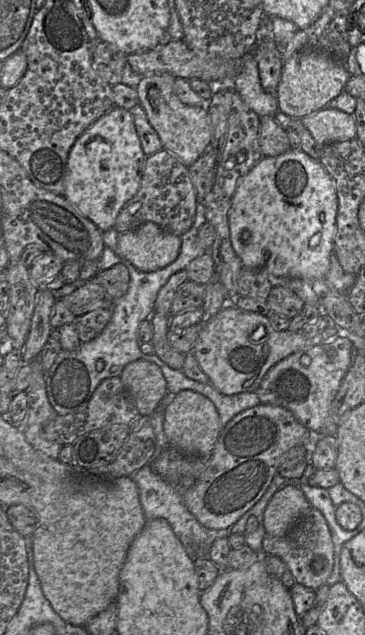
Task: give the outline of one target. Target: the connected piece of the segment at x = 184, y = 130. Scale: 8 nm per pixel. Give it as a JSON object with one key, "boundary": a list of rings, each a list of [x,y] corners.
{"boundary":[[[169,73],[147,74],[142,76],[136,90],[139,103],[159,135],[163,148],[189,167],[211,146],[212,124],[206,106],[189,106],[179,100],[174,92],[175,78]]]}

